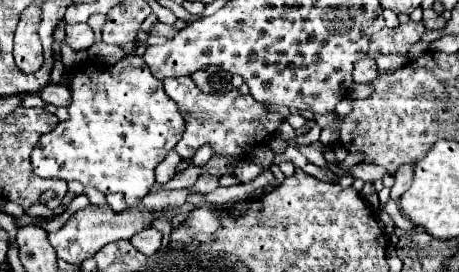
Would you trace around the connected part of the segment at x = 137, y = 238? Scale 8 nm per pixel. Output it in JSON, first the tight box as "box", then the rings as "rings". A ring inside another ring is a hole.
{"box":[131,228,163,256],"rings":[[[149,228],[149,230],[141,230],[141,234],[135,234],[135,236],[131,238],[131,244],[133,244],[139,252],[151,256],[151,254],[155,254],[155,252],[159,250],[161,238],[163,238],[163,234],[161,234],[159,230]]]}

